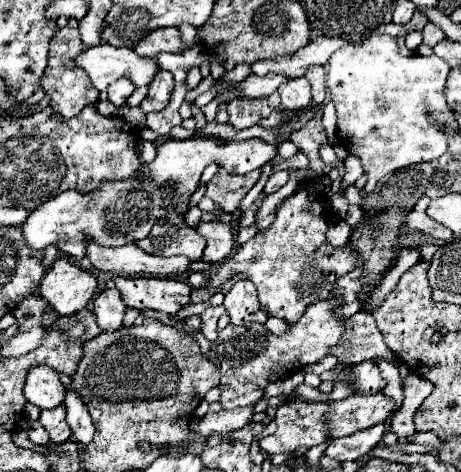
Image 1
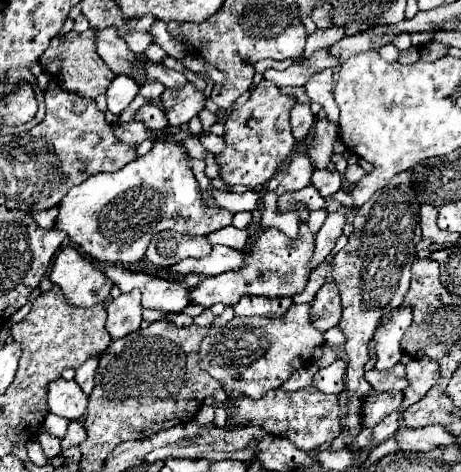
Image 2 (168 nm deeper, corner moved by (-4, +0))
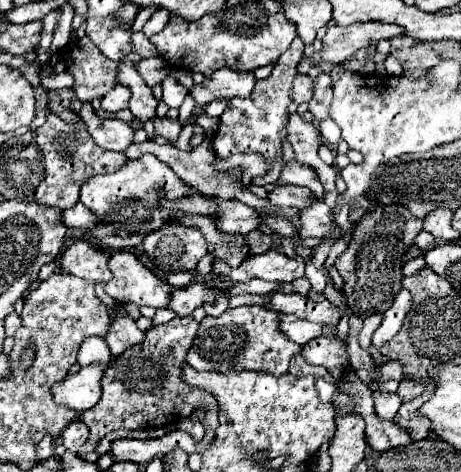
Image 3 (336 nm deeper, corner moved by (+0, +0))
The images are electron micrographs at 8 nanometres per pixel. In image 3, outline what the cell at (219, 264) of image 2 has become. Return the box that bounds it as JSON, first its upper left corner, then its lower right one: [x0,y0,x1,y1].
[212,250,304,284]

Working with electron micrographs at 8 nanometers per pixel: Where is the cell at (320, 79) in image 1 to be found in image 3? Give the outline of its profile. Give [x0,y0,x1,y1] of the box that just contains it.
[292,74,312,102]

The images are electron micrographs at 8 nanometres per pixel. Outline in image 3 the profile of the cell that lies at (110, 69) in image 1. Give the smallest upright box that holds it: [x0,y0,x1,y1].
[162,76,188,108]

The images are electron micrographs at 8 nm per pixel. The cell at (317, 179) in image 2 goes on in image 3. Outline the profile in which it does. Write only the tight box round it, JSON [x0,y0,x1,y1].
[288,112,338,208]

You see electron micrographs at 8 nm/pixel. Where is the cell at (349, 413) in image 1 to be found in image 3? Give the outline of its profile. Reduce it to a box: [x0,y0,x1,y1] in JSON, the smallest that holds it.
[372,392,402,420]

